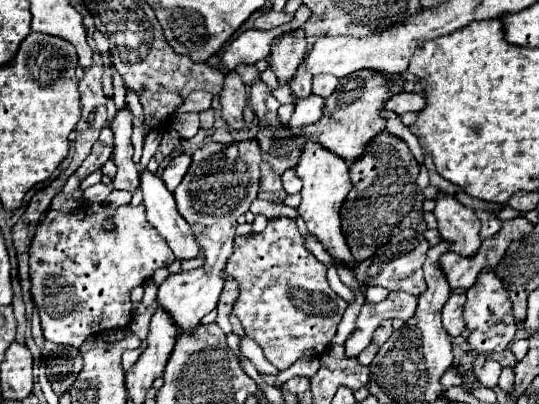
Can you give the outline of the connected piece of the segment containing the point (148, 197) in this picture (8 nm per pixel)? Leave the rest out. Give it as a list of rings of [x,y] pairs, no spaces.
[[[149,169],[139,171],[143,203],[147,207],[147,221],[165,237],[169,247],[173,249],[177,259],[191,259],[197,257],[199,245],[191,233],[191,227],[179,215],[175,207],[173,193],[165,187],[165,183],[155,177]]]

